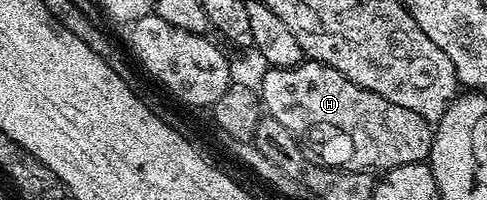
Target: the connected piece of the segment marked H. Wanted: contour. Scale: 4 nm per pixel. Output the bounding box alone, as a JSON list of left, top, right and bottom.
[257,61,433,171]

